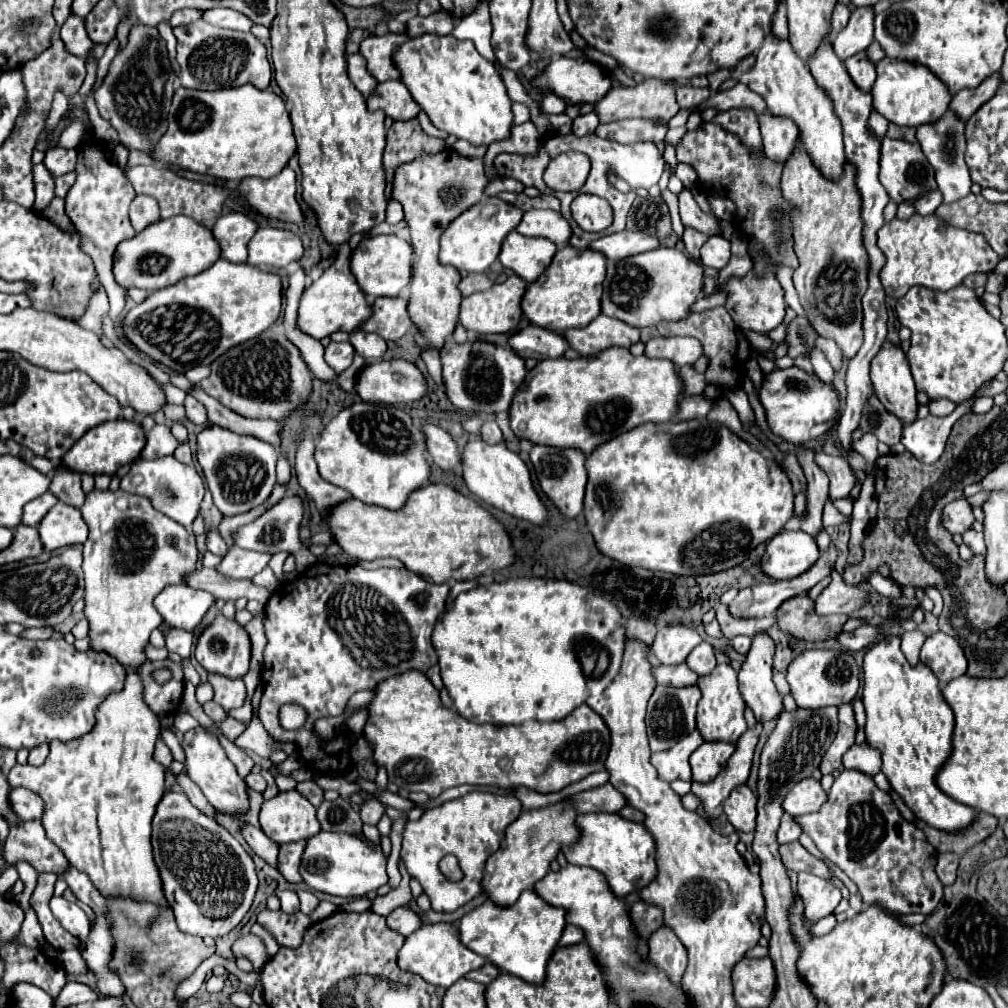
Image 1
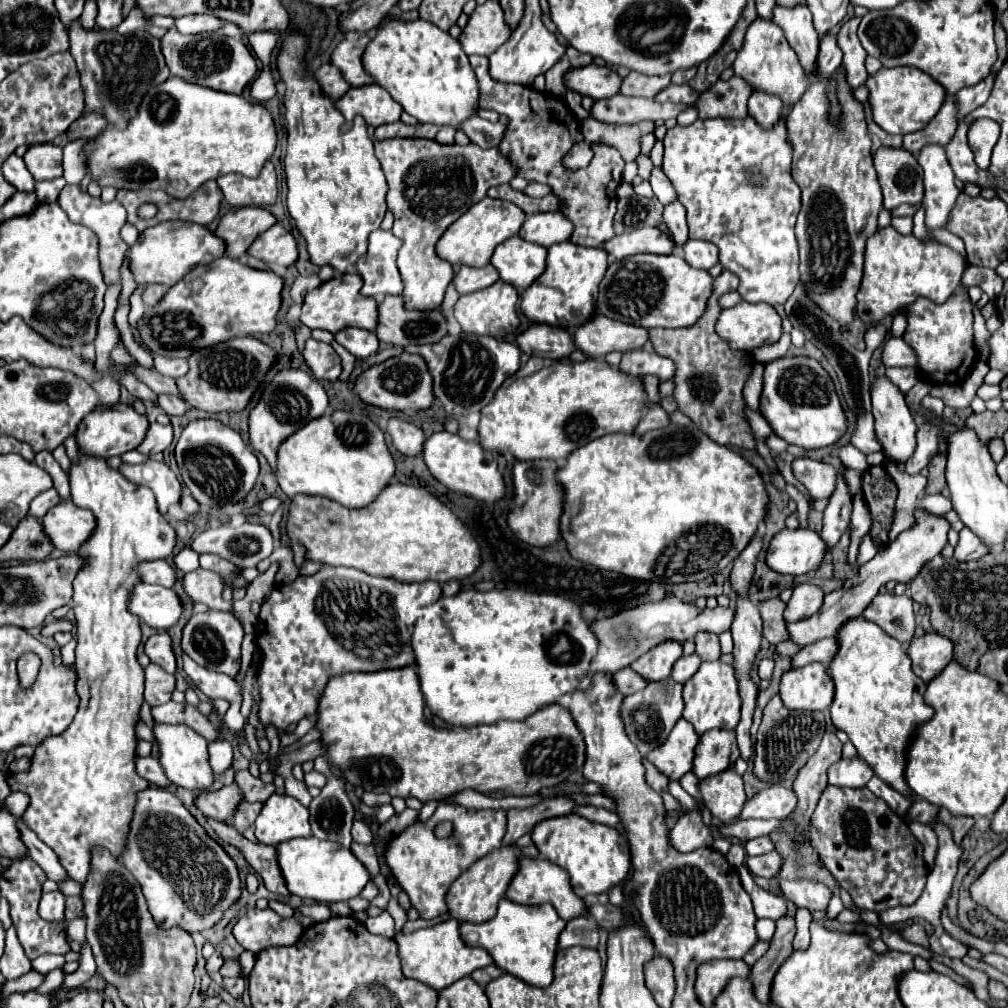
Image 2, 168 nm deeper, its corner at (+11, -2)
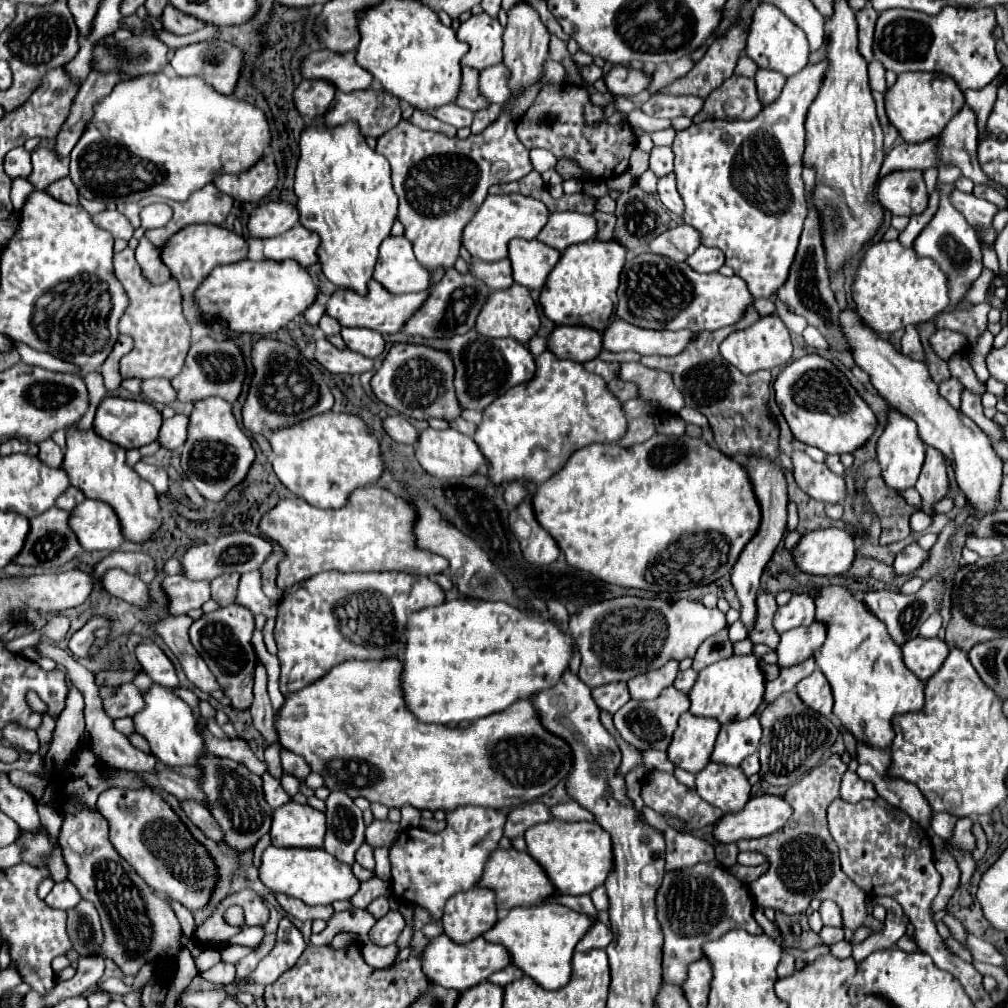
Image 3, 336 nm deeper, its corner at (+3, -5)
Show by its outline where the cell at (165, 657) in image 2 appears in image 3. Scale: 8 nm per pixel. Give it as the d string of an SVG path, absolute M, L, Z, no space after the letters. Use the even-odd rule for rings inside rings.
M155 643L139 645L135 653L137 653L137 659L139 659L143 671L145 671L157 685L163 685L163 687L167 687L167 689L175 689L175 687L179 685L177 673L175 673L175 667L173 667L171 659L169 659Z

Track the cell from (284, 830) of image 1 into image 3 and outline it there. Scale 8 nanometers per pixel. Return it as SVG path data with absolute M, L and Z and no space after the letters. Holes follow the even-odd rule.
M285 803L273 813L271 845L275 847L321 847L325 815L311 805Z

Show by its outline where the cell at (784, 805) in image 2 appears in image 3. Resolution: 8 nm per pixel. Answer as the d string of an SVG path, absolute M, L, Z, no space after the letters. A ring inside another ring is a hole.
M765 793L749 799L743 811L723 815L715 827L715 837L721 843L737 843L739 839L763 837L783 827L791 813L791 805L783 797Z

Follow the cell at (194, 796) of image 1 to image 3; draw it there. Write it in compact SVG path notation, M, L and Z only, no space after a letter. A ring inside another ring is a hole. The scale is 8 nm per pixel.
M39 641L35 647L39 649L39 653L41 653L43 657L49 657L49 659L57 661L59 667L63 665L65 671L67 671L67 675L71 677L73 685L77 685L77 687L83 691L83 695L85 695L85 739L87 739L87 743L91 745L91 749L95 751L95 755L99 755L101 763L107 765L107 767L127 769L127 771L135 771L135 773L151 773L151 771L155 771L155 761L157 761L155 755L143 753L141 749L133 747L131 741L129 741L123 733L119 733L119 731L113 727L113 719L103 711L103 703L101 703L99 695L97 695L97 685L95 685L95 681L93 681L93 679L95 679L93 673L87 671L85 667L81 667L81 665L79 665L73 657L69 657L63 649L59 649L59 647L51 645L51 643Z

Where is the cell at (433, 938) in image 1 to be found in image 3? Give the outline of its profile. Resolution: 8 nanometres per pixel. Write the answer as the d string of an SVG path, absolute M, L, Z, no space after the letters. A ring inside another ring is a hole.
M441 933L439 937L429 939L429 945L421 953L421 963L423 963L423 973L431 983L437 983L445 989L465 991L465 989L485 981L491 973L507 967L511 963L511 959L503 945L487 943L483 937L477 937L469 943L455 943L455 941L447 939L445 933Z

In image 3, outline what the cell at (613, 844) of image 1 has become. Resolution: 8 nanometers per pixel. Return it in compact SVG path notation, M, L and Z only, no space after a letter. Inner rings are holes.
M553 819L527 829L525 835L529 855L547 871L551 883L563 895L587 895L593 889L605 885L611 875L613 863L613 841L611 835L599 825L589 821L561 821Z

